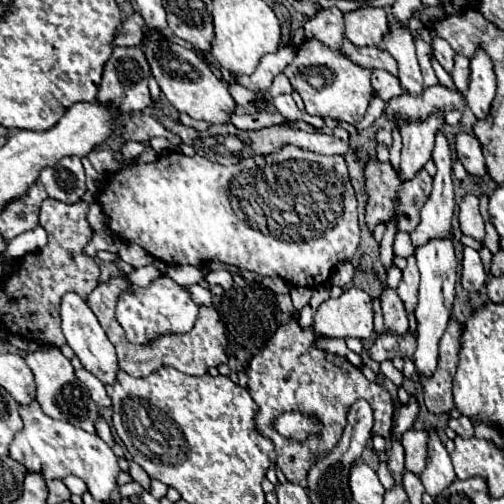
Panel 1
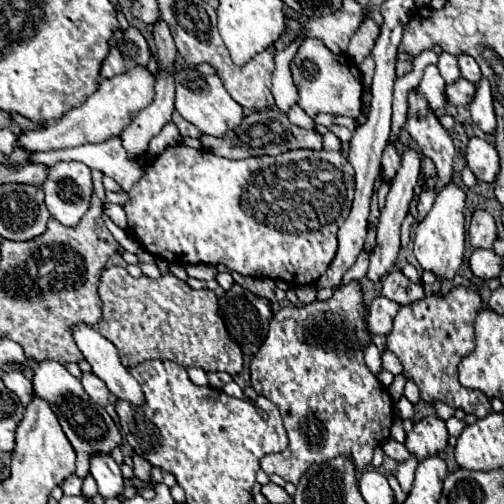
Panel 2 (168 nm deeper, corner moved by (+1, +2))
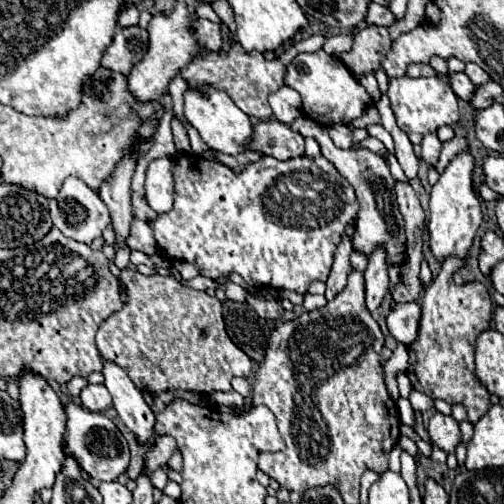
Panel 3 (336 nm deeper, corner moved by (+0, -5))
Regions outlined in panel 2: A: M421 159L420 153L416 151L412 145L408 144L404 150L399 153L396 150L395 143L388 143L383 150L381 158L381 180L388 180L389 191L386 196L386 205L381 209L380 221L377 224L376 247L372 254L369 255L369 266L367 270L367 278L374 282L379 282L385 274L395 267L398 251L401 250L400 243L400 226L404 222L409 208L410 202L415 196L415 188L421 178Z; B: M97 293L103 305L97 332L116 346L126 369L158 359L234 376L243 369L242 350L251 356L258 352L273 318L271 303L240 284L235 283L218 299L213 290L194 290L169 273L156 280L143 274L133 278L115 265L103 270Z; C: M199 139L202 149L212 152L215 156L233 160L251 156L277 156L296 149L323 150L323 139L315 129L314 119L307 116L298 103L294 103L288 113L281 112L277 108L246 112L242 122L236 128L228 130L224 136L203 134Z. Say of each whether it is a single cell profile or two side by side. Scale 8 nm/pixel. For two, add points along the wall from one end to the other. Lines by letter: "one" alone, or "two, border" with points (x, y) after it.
A: two, border (401, 153), (398, 169), (390, 182)
B: two, border (219, 299), (218, 312), (223, 324), (229, 336), (242, 349)
C: two, border (287, 113), (287, 117), (299, 127), (315, 129)

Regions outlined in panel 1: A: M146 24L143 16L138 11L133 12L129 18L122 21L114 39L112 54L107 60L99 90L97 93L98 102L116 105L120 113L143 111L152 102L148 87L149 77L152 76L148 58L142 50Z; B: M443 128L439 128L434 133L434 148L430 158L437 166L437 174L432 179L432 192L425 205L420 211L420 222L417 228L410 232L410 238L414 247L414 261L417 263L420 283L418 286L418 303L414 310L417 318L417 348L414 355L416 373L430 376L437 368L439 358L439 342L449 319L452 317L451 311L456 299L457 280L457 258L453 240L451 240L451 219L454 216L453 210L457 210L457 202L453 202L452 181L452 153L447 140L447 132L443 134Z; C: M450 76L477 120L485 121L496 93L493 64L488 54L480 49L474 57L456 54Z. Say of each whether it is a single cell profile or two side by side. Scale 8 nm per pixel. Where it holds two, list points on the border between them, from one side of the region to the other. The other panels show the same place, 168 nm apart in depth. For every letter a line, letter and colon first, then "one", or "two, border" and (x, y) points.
A: two, border (114, 45), (128, 45), (141, 45)
B: two, border (448, 236), (433, 237), (414, 247)
C: two, border (470, 57), (470, 74), (465, 95)

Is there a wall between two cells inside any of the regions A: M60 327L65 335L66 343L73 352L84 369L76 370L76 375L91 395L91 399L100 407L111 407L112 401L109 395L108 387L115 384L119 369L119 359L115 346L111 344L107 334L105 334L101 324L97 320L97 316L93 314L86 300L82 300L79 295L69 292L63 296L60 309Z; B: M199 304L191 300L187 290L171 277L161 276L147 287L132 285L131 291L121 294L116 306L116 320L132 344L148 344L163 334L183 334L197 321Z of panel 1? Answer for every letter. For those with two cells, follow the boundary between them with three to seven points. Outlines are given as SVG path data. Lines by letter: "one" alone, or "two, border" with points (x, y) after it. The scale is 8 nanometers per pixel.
A: two, border (84, 369), (86, 368), (96, 375), (108, 386)
B: one

